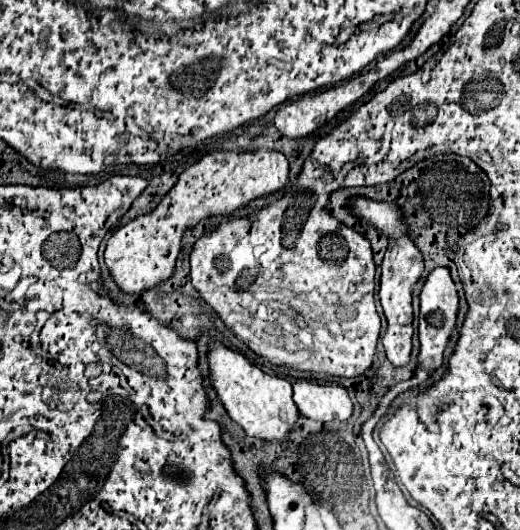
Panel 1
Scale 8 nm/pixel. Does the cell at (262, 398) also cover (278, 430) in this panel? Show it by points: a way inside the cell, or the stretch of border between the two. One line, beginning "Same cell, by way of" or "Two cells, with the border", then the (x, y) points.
Same cell, by way of (263, 416)

